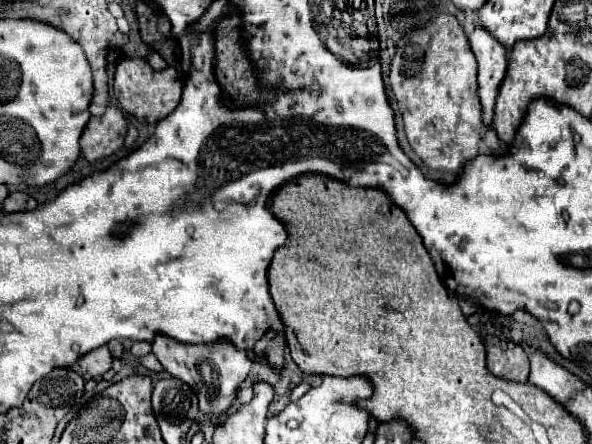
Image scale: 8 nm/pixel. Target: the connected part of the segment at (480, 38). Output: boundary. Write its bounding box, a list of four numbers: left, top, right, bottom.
[469,28,507,128]

